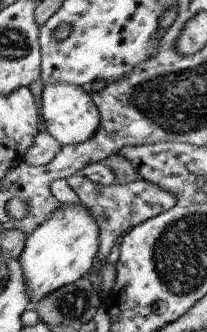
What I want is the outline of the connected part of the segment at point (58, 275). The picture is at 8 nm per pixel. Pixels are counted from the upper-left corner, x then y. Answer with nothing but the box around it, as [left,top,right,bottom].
[18,203,101,305]

